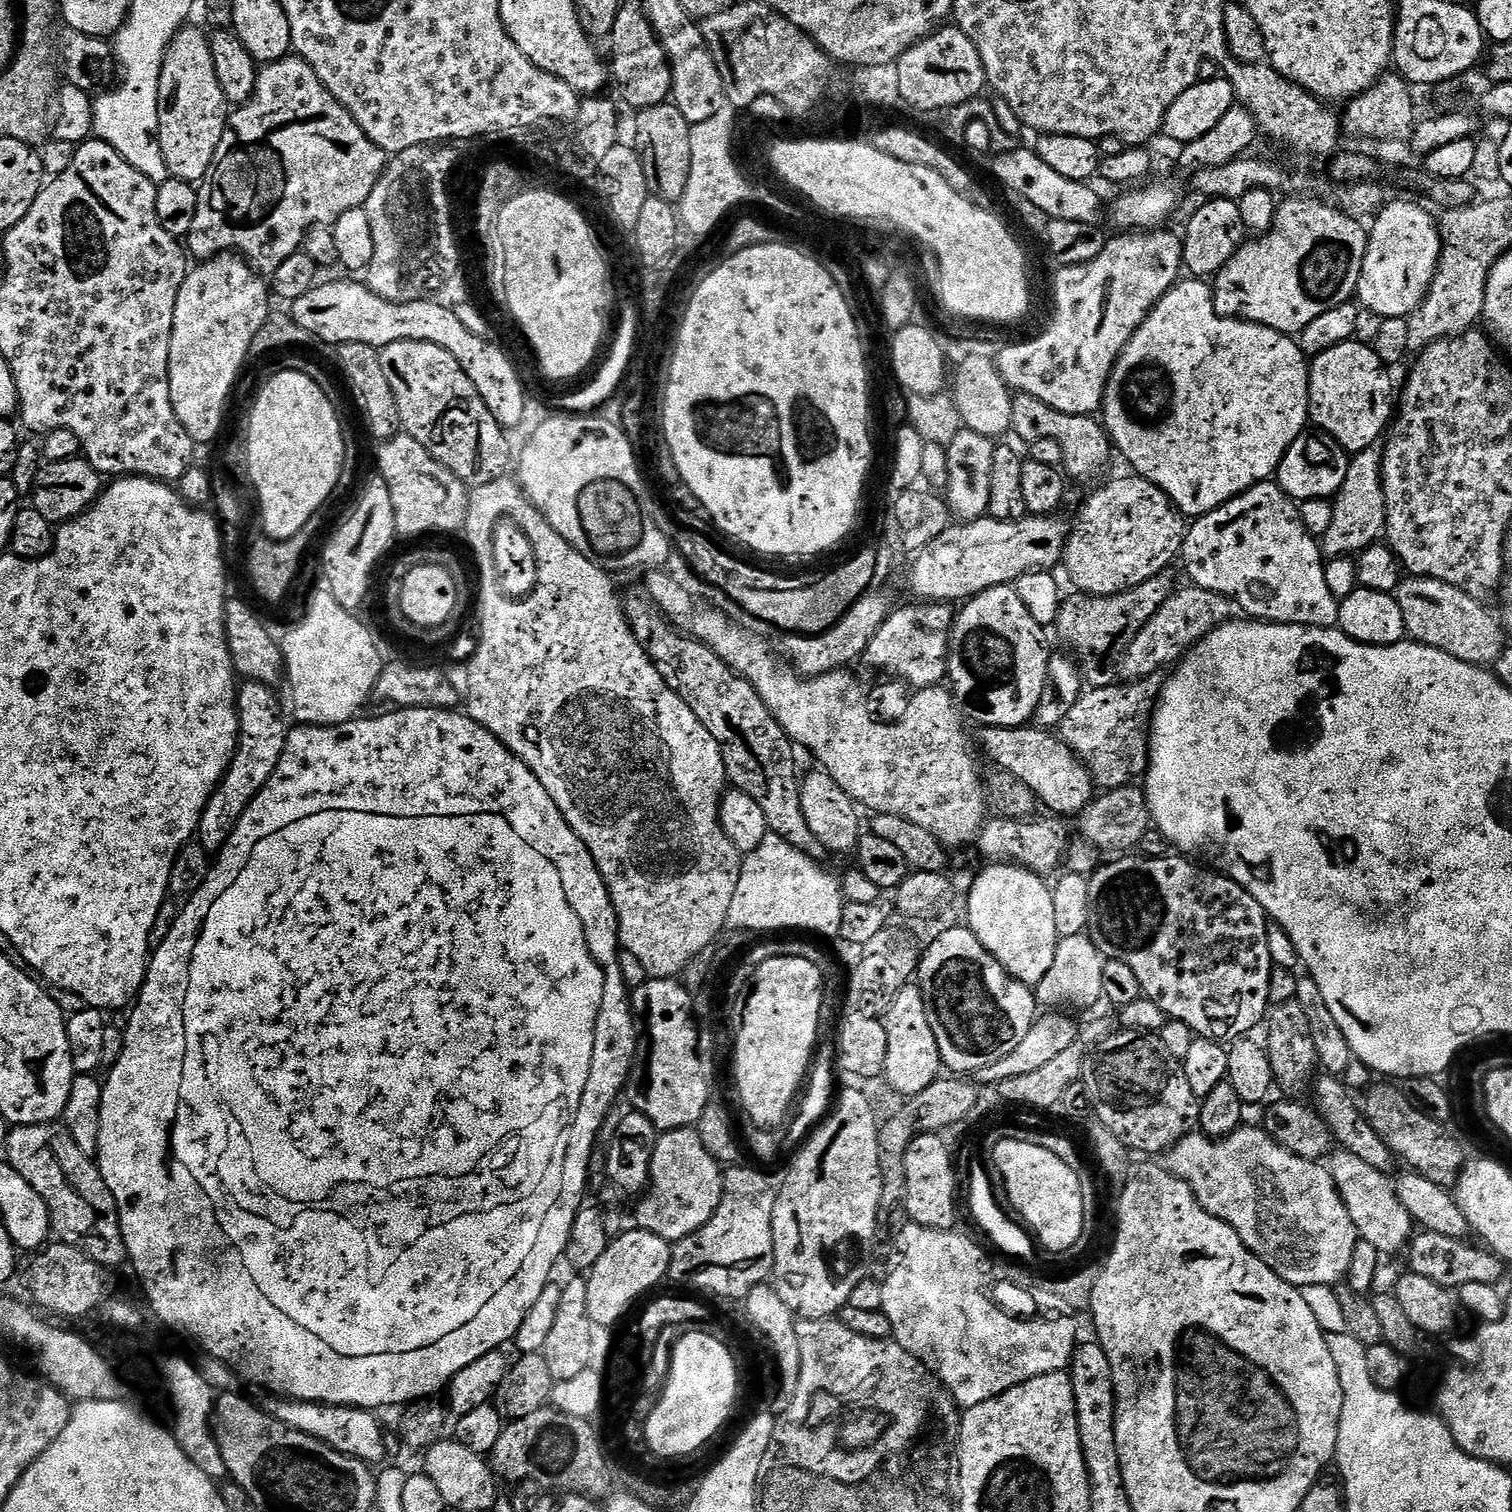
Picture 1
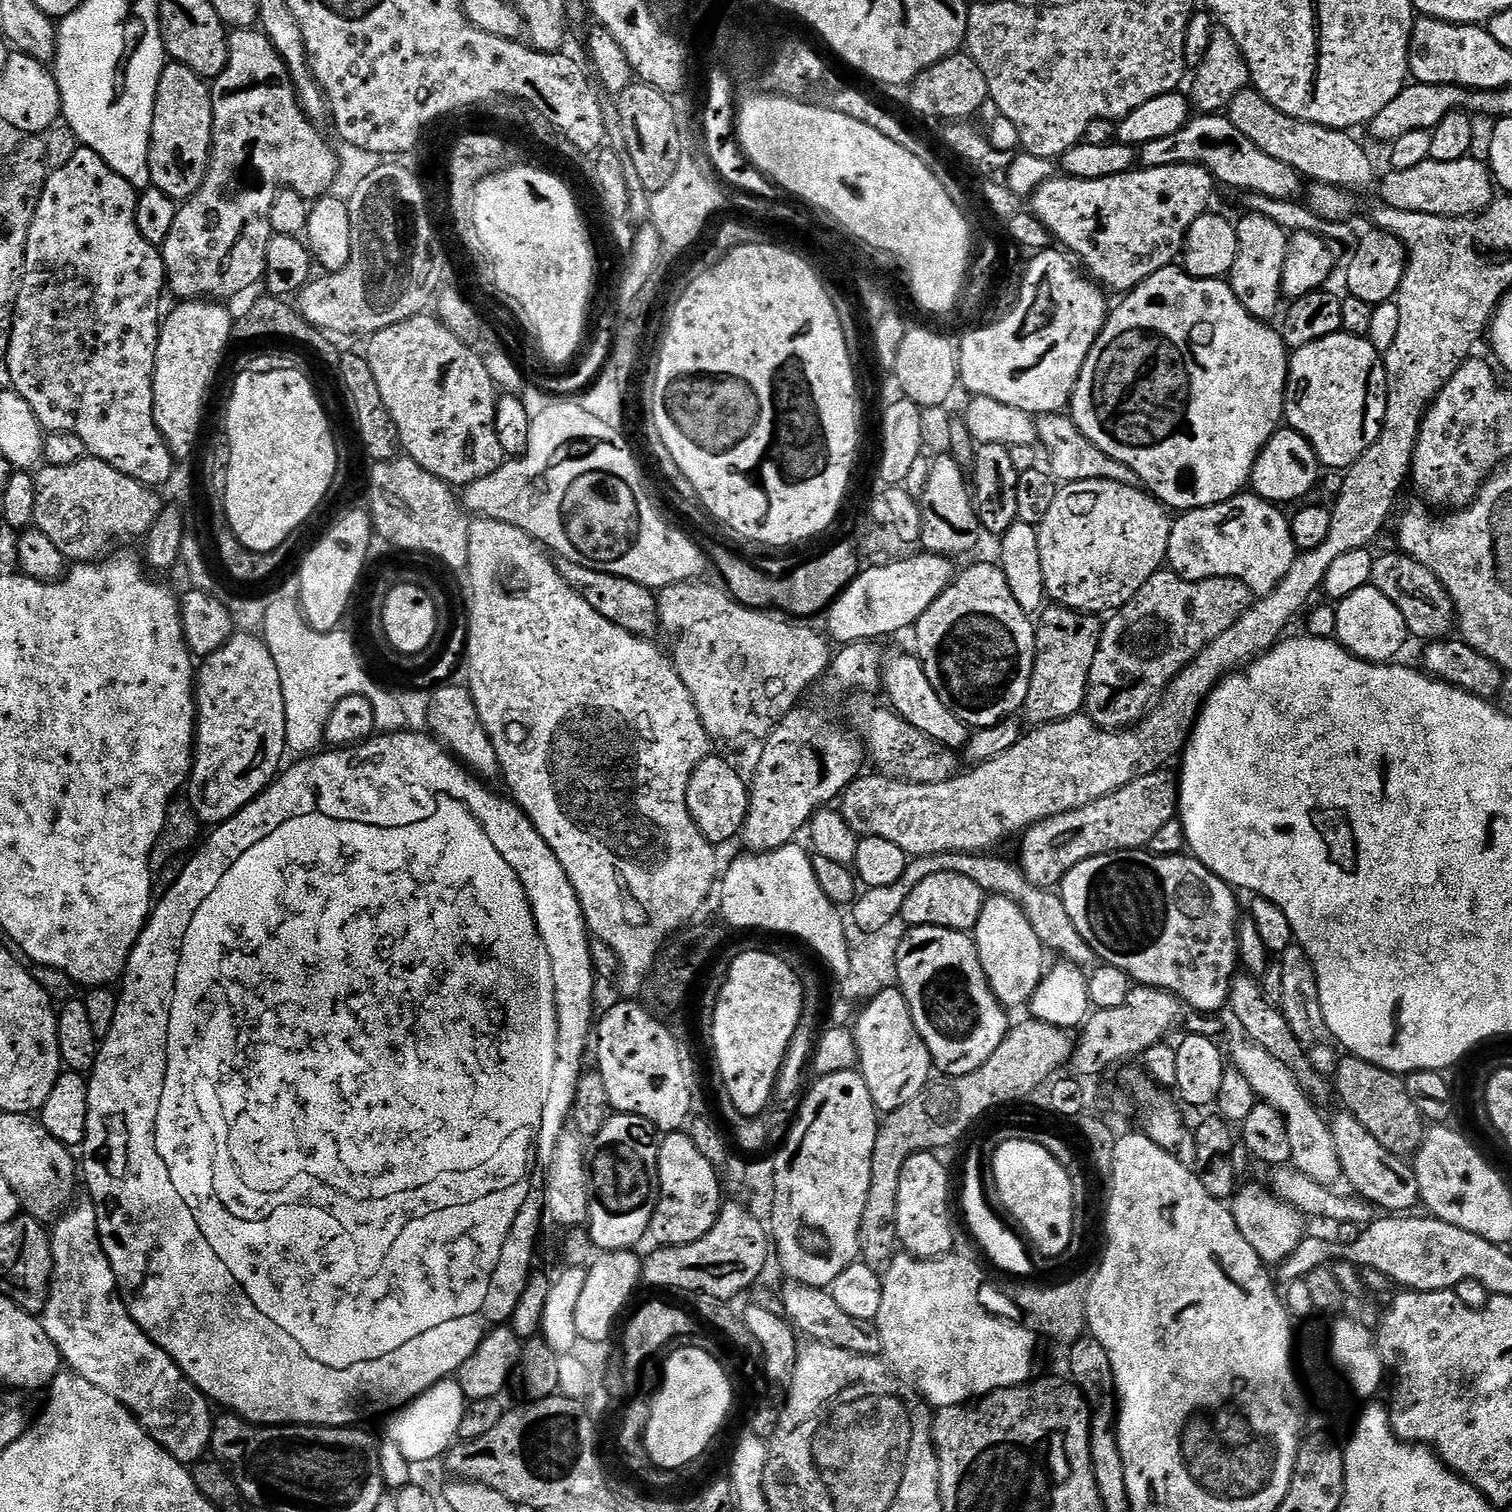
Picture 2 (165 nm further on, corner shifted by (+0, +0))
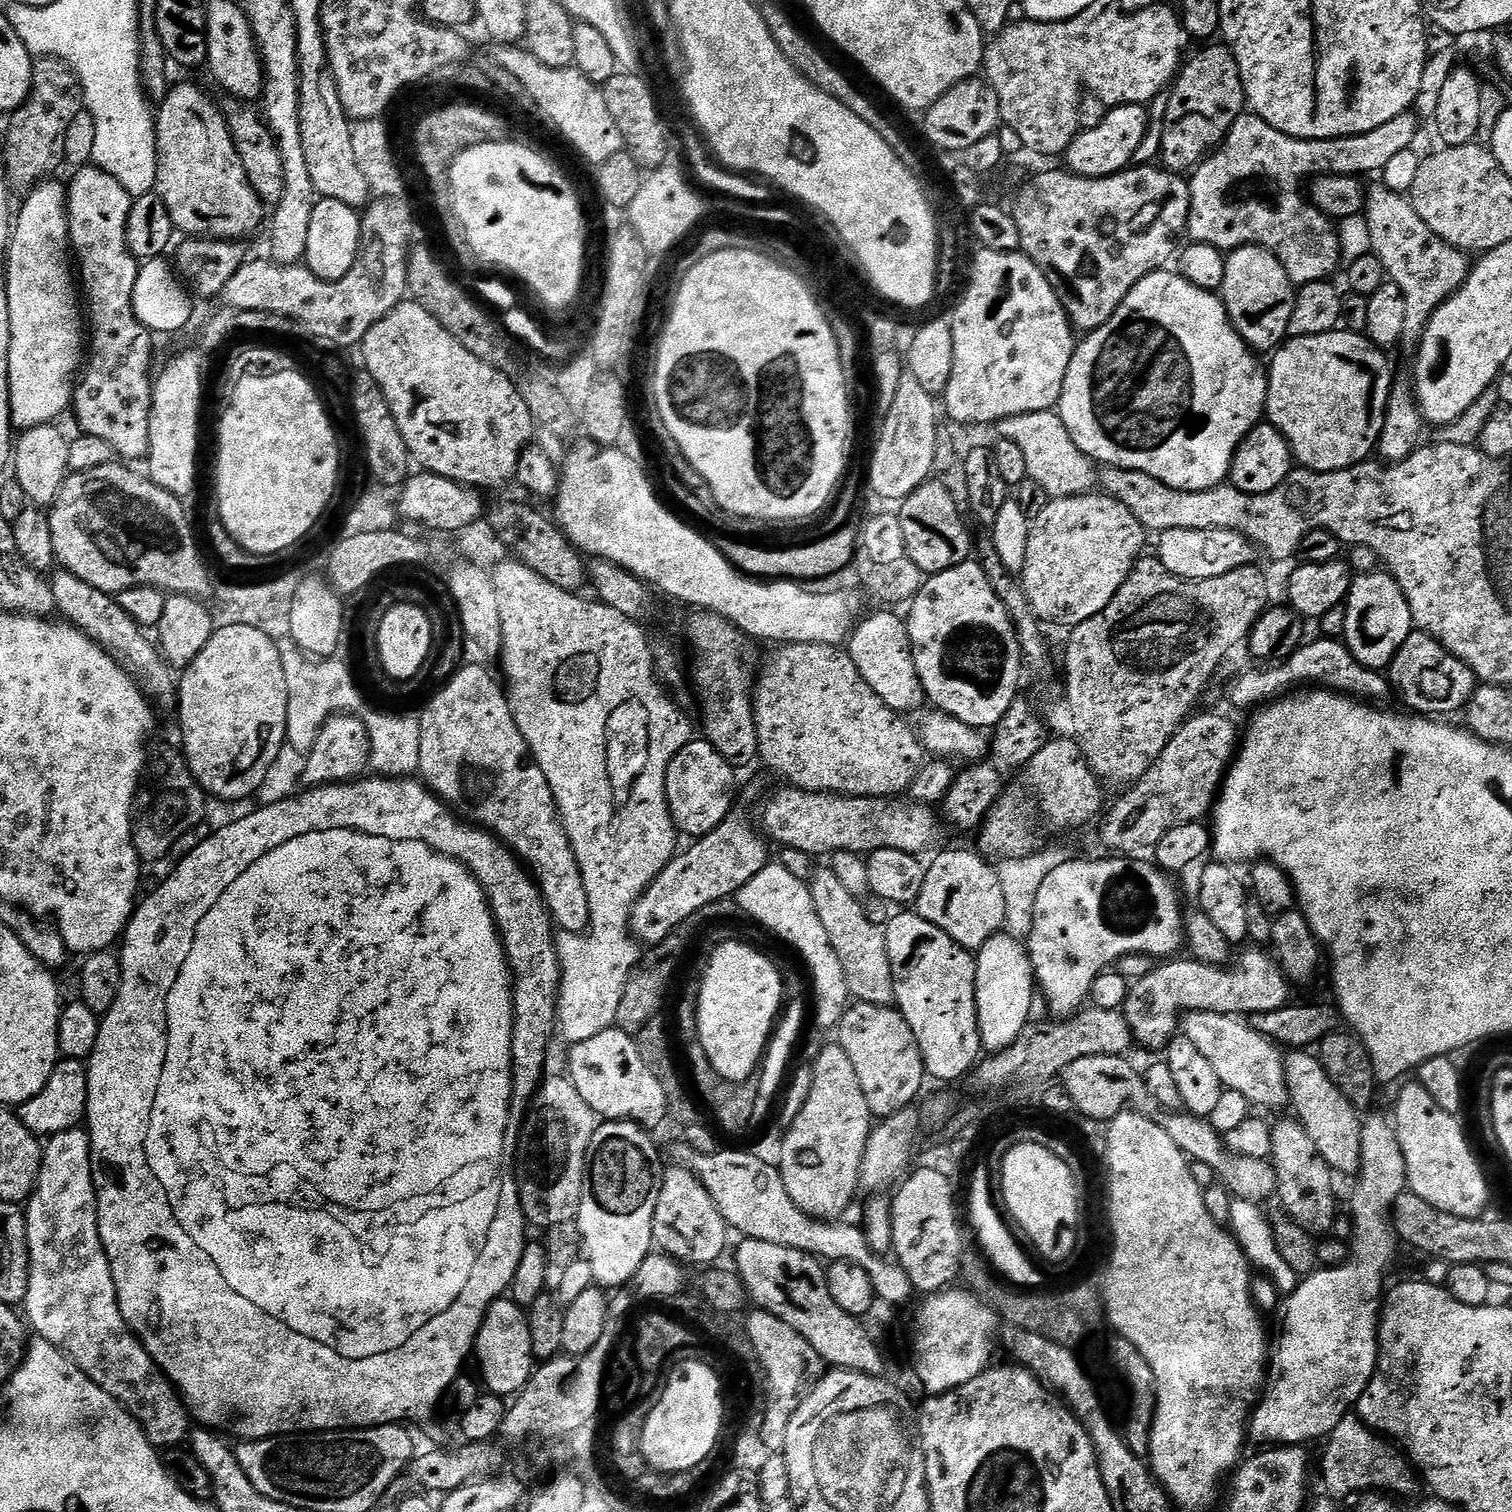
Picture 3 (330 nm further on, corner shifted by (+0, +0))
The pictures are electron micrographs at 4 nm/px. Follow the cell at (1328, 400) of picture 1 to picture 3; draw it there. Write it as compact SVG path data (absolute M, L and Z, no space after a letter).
M1333 330L1317 336L1294 336L1285 339L1271 353L1272 365L1267 365L1267 423L1272 424L1292 447L1293 461L1311 472L1333 472L1363 464L1377 451L1384 425L1388 393L1392 391L1392 368L1383 351L1367 335L1359 332Z

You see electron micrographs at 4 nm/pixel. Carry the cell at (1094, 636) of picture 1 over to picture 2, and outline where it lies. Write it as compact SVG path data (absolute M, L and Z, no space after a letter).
M1063 606L1050 607L1037 623L1035 670L1022 709L1032 726L1064 720L1083 711L1088 697L1089 672L1102 639L1102 620L1099 615L1075 612Z

